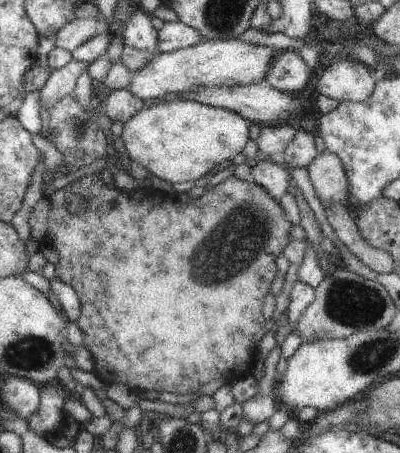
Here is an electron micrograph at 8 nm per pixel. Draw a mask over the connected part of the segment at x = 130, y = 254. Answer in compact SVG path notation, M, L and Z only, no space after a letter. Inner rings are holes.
M91 174L83 176L67 186L57 189L48 197L50 201L50 213L48 213L48 233L50 237L50 245L54 247L54 251L58 253L58 263L56 267L56 279L72 286L76 291L76 295L80 297L82 303L82 311L78 316L77 322L83 335L83 345L90 351L94 361L94 373L106 385L113 383L122 383L131 391L135 391L143 396L159 396L162 401L166 401L166 409L156 409L159 417L187 417L192 411L192 405L182 405L188 403L186 399L194 399L194 395L189 393L198 393L198 390L204 383L214 379L224 379L226 374L234 371L234 368L250 367L257 359L258 343L262 341L267 333L267 321L262 315L262 306L264 299L270 293L270 288L278 267L276 259L282 255L284 247L292 241L290 229L294 227L286 215L284 209L278 205L278 201L264 191L260 185L256 185L252 181L244 181L236 176L229 176L225 181L218 183L216 186L208 186L204 195L186 203L174 203L168 197L162 197L158 193L150 193L144 199L138 197L130 197L122 190L114 185L105 184L99 174ZM76 195L82 197L86 201L86 209L80 213L70 213L68 199ZM162 392L174 393L170 397L162 397Z

